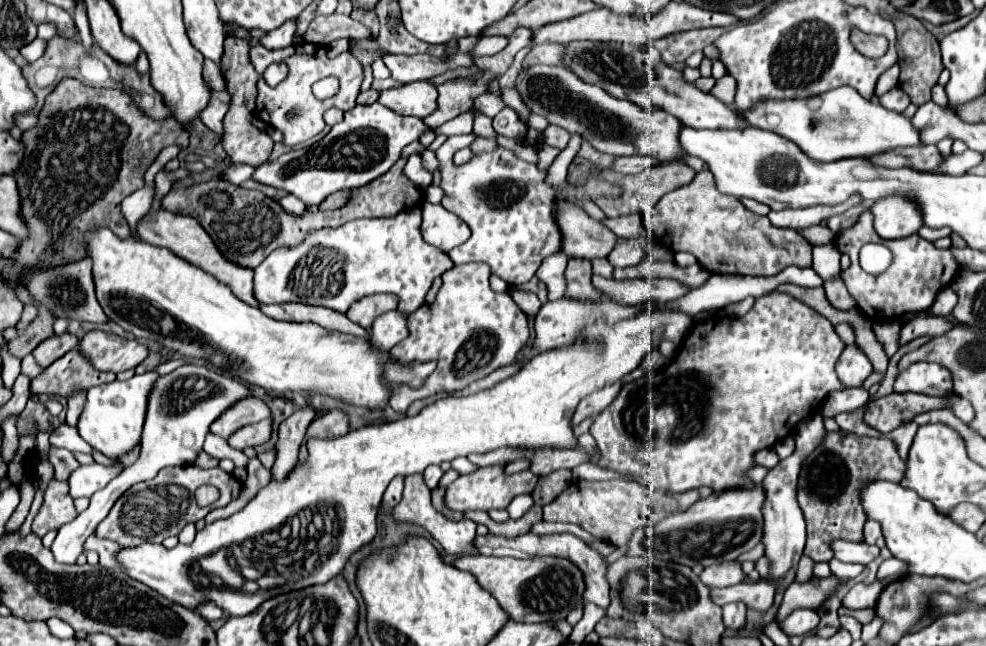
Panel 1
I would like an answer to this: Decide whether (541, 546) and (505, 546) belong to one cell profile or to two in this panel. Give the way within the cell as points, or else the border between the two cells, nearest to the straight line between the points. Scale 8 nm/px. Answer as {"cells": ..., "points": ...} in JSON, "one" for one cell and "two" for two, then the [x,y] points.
{"cells":"one","points":[[523,545]]}

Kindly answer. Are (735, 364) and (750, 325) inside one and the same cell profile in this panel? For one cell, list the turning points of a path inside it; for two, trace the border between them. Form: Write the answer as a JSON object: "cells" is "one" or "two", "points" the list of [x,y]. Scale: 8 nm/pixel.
{"cells":"one","points":[[745,346]]}

